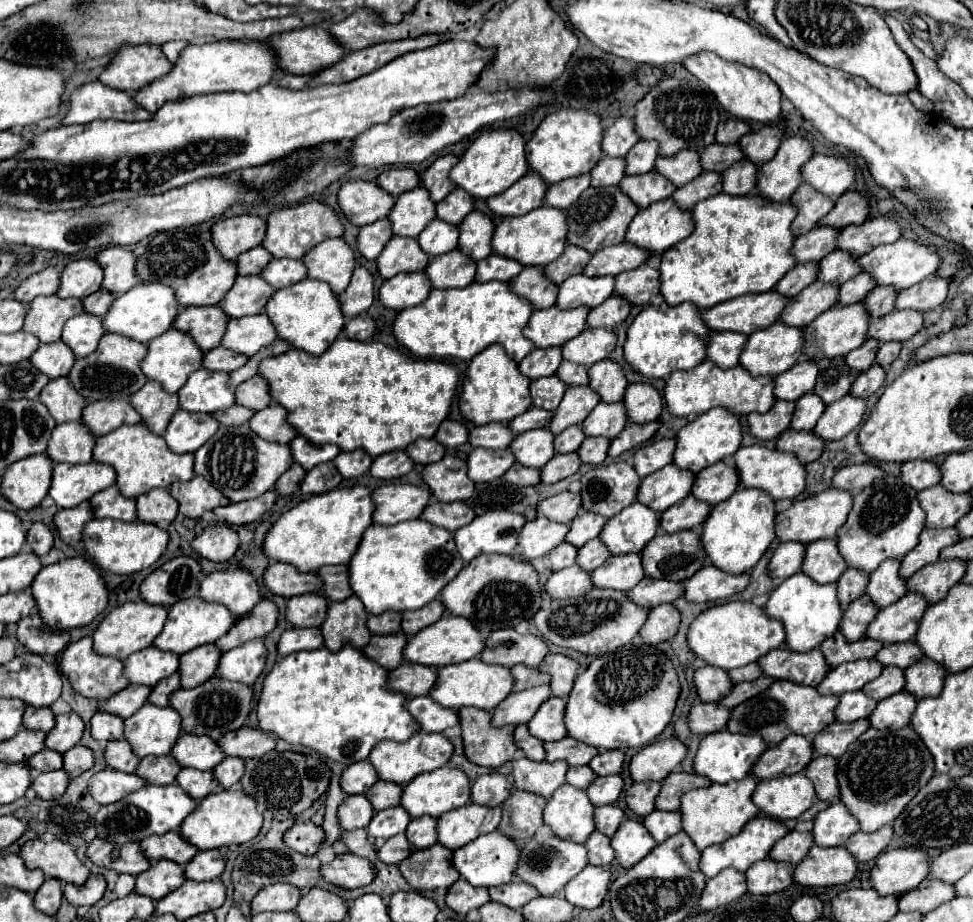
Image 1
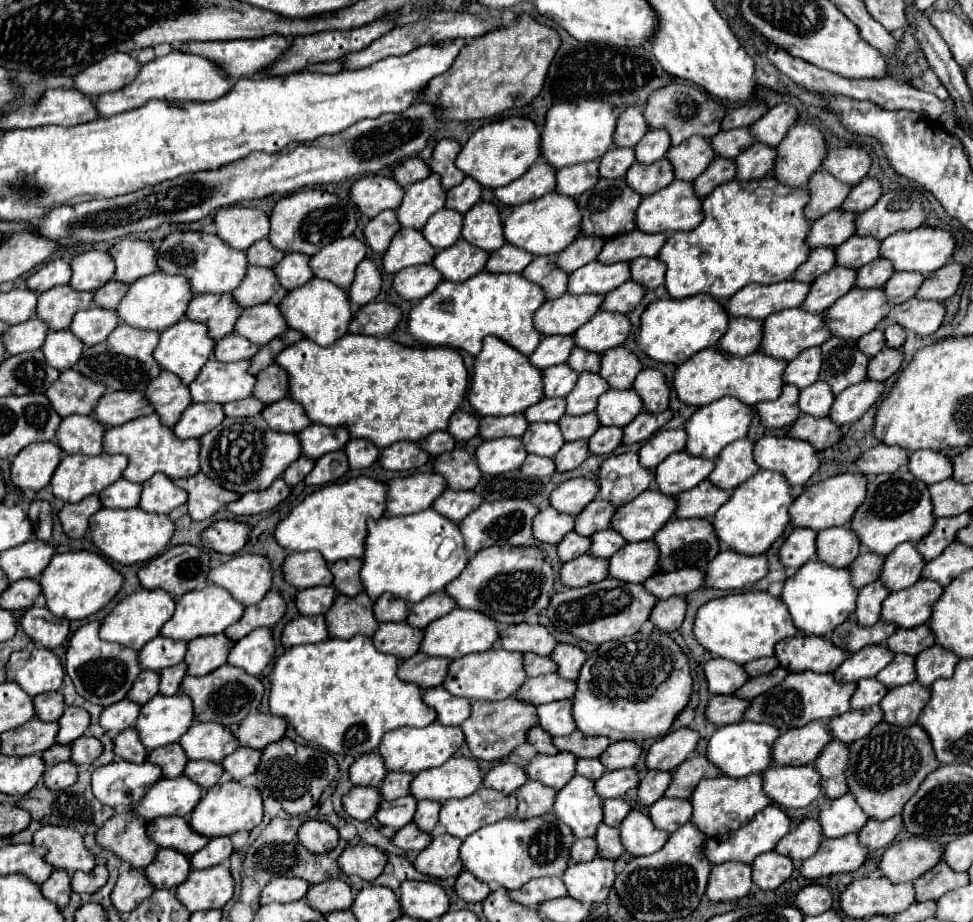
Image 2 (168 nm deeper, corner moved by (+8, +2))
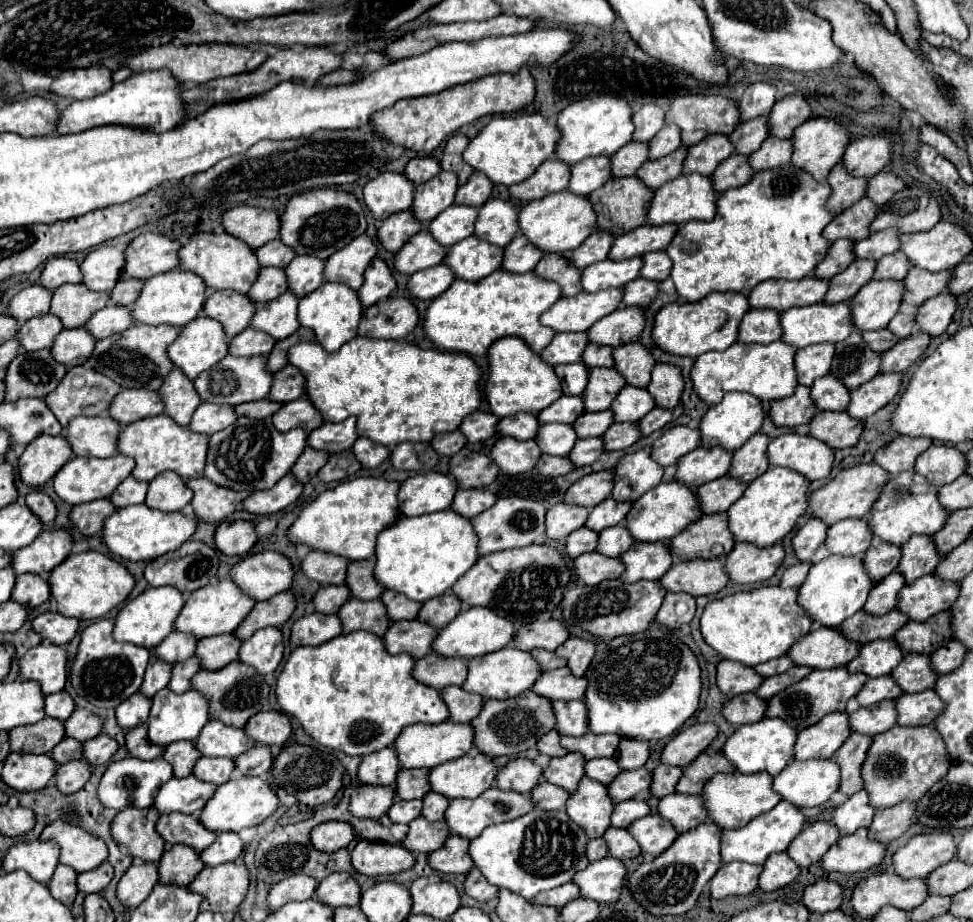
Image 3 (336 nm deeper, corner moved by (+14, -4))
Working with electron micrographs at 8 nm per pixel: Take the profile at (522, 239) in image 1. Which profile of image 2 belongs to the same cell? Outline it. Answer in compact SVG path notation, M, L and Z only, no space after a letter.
M549 193L537 201L529 201L529 203L521 203L519 207L513 207L511 215L503 223L505 241L533 253L535 257L539 255L555 257L579 235L579 231L581 231L581 215L575 199L559 193Z

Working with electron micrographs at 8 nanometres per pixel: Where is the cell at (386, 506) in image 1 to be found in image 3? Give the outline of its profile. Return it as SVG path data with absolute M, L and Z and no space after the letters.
M417 473L403 481L399 491L399 509L407 517L435 513L451 507L457 481L443 473Z

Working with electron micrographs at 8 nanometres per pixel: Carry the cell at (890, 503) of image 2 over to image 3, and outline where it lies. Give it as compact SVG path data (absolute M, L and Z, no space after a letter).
M905 471L887 481L887 485L881 491L881 497L871 509L869 525L877 537L881 537L887 543L903 545L909 541L911 535L935 535L939 529L943 529L949 513L943 509L937 497L939 489L937 485L929 485L925 477L921 477L915 471Z

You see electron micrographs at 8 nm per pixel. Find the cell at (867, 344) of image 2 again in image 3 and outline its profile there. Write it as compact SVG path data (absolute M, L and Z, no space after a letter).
M879 329L879 331L865 331L863 339L869 343L869 347L877 353L885 353L887 349L891 349L899 337L895 333L889 333L889 329Z

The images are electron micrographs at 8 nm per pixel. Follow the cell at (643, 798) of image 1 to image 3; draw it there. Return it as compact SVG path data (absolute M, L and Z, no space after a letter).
M659 765L653 771L653 783L651 783L651 795L657 799L663 799L665 795L671 795L675 791L677 781L681 779L683 769L681 767L669 767L669 765Z

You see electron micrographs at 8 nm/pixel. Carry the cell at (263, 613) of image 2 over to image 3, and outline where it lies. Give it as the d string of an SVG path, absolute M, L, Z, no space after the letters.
M283 591L267 601L259 601L253 611L245 617L245 621L237 627L235 635L241 637L241 641L249 639L257 629L263 627L281 627L291 613L295 611L295 595L291 591Z

